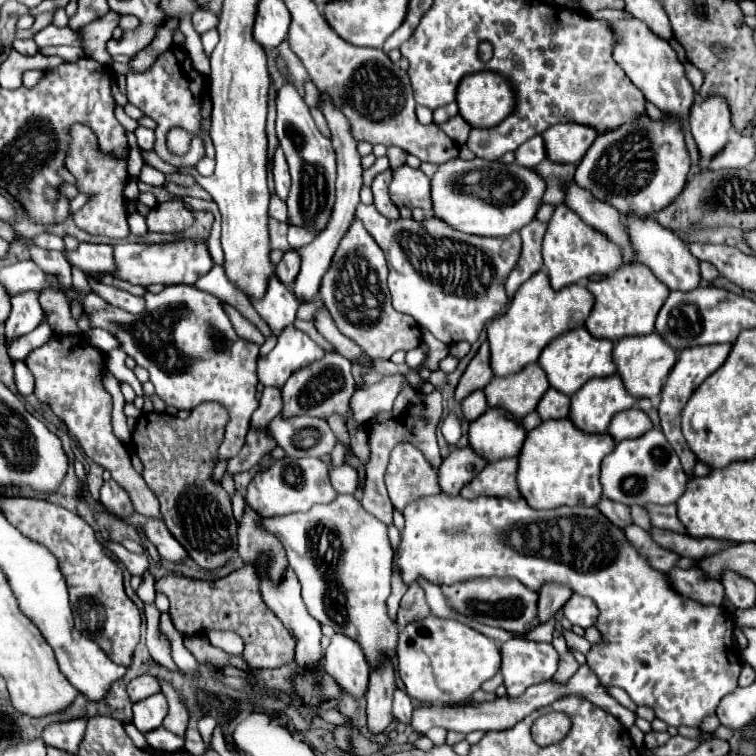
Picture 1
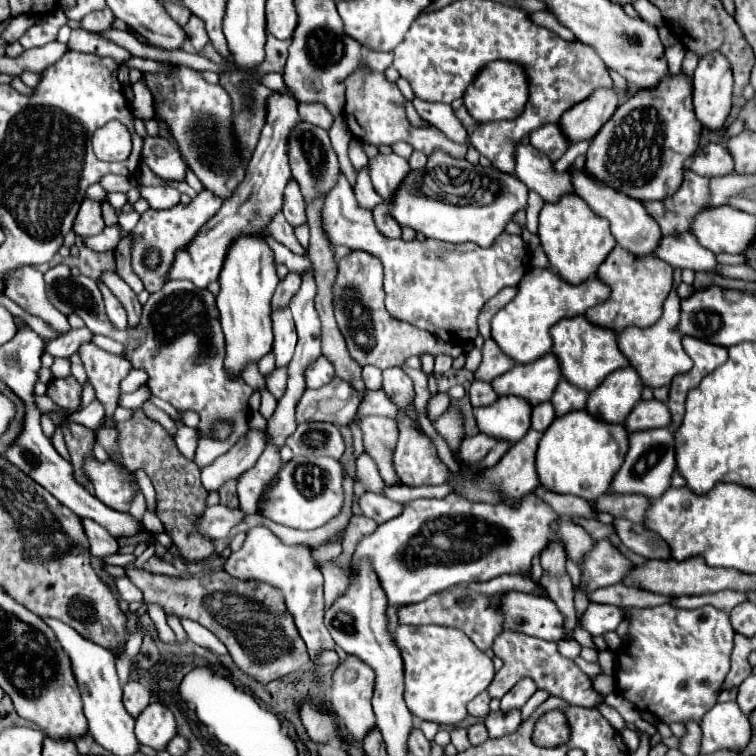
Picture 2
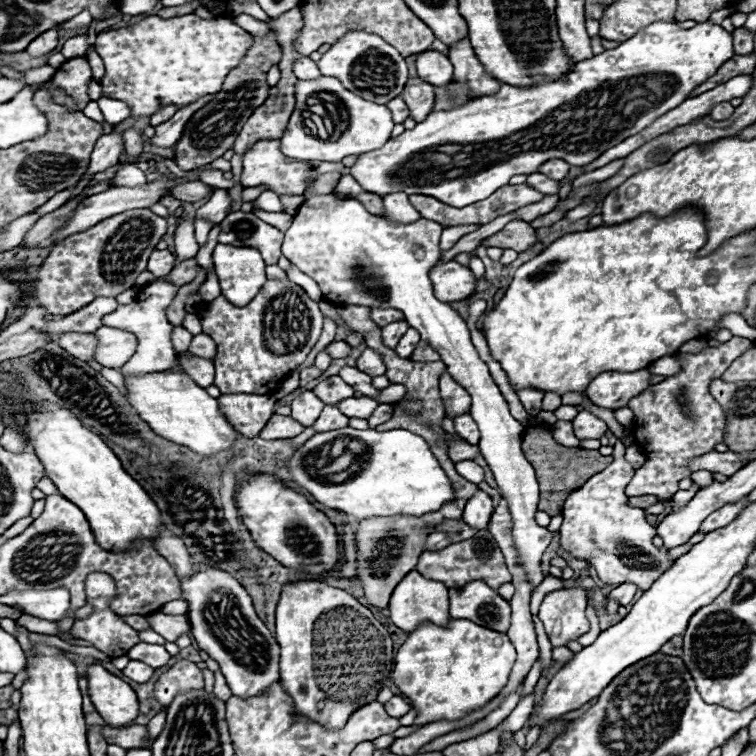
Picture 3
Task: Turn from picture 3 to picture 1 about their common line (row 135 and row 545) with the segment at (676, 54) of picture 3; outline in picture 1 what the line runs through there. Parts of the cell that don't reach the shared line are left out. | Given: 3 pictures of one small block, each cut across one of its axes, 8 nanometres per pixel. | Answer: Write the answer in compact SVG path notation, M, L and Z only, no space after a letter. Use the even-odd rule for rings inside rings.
M428 496L428 498L420 498L414 504L406 506L404 512L406 518L406 528L402 532L402 542L400 542L400 556L398 556L398 566L402 568L402 578L406 584L414 584L418 576L424 576L426 580L434 582L434 584L454 584L454 582L462 582L462 580L472 580L478 576L490 578L516 578L520 580L526 588L534 588L534 592L538 592L544 584L562 584L580 594L580 596L588 596L594 600L594 604L598 606L598 618L594 622L594 626L598 628L602 640L598 644L592 644L590 652L586 654L586 662L592 668L592 672L598 676L598 680L604 686L618 686L622 690L628 692L628 696L638 704L638 706L650 706L656 712L656 718L664 720L668 726L700 726L702 720L710 714L716 712L722 696L730 694L736 686L738 686L738 674L740 674L740 658L738 658L738 650L734 648L732 642L732 630L734 630L734 620L726 616L726 610L722 606L714 606L714 604L698 604L696 600L690 600L682 594L678 594L666 572L656 570L648 556L640 554L638 548L634 544L630 544L630 540L626 538L626 532L622 528L618 528L616 524L612 524L596 506L562 506L562 508L552 508L552 510L534 510L526 504L526 500L506 500L506 498L474 498L474 500L466 500L462 496L450 498L450 496Z

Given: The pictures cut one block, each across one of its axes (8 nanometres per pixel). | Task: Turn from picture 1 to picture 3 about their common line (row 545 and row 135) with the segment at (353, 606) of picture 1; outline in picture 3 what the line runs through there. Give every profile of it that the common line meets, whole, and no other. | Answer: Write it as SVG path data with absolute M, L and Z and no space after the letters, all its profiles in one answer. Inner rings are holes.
M320 76L316 80L298 80L296 82L296 90L294 90L294 96L296 96L296 108L290 116L290 122L280 138L280 150L284 156L288 158L296 158L296 160L320 160L320 162L340 162L342 158L346 156L352 156L352 154L366 154L366 152L372 152L376 148L380 148L382 144L386 144L386 140L390 140L390 132L394 128L394 122L390 118L390 110L384 106L384 104L374 104L370 100L362 100L360 96L354 96L354 92L346 90L336 78L332 76ZM320 94L324 94L326 98L322 100ZM308 98L316 98L316 108L322 106L326 110L326 118L322 120L330 120L330 126L332 126L332 134L328 134L328 138L320 138L320 136L314 136L310 134L310 130L306 128L304 124L304 112L308 110Z

